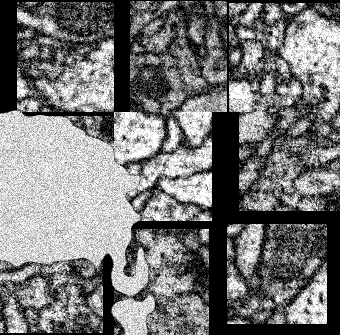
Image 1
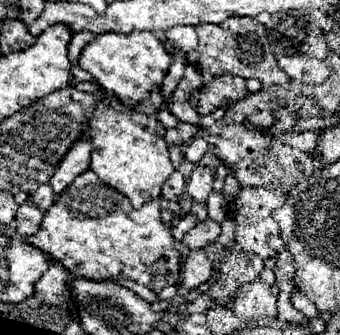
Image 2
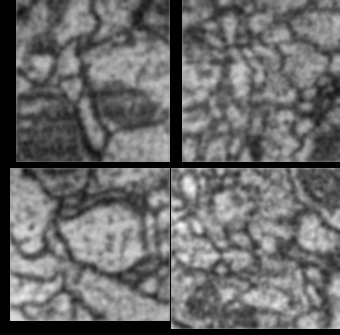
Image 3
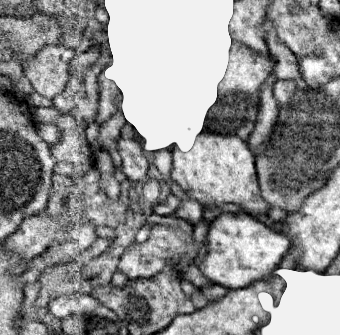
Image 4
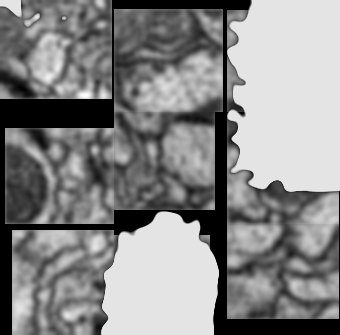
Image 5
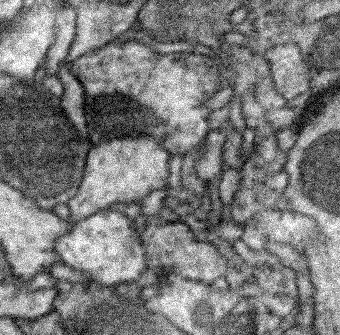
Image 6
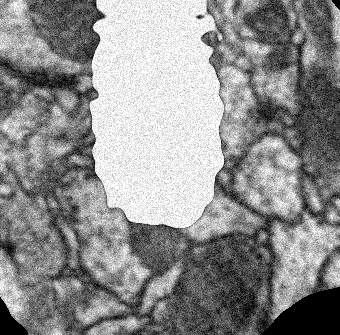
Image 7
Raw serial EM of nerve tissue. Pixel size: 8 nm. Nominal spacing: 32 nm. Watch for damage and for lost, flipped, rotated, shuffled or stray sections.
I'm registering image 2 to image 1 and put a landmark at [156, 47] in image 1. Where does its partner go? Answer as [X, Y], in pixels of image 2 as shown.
[233, 81]

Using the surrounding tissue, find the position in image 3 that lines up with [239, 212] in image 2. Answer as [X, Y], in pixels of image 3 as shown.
[260, 143]

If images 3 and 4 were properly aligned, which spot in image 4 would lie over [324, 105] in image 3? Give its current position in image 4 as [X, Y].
[26, 111]

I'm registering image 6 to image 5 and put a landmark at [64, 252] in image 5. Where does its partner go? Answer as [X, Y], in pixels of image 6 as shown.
[286, 246]

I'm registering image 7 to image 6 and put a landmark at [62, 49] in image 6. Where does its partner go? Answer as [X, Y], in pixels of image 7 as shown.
[125, 321]

